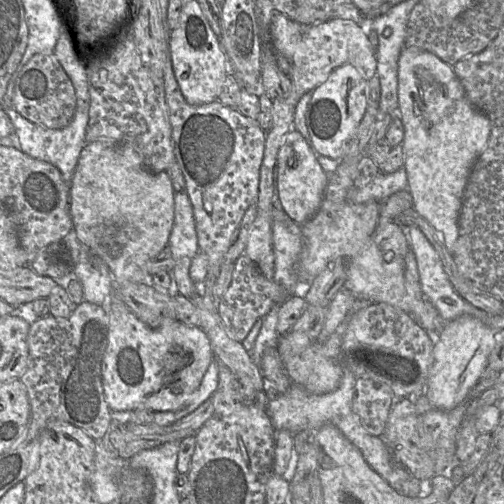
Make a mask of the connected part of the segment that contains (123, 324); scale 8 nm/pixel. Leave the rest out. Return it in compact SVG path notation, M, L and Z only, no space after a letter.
M114 291L108 303L108 343L102 360L102 387L111 411L150 409L154 412L180 409L199 387L209 365L214 360L210 341L199 326L187 326L177 319L165 318L157 328L141 321Z

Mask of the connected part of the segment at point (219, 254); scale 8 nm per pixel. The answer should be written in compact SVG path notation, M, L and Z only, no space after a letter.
M169 48L164 67L164 89L172 129L175 161L184 176L185 192L192 204L199 251L204 253L208 260L207 275L204 280L205 293L212 294L231 239L246 210L257 203L266 131L260 127L257 120L245 117L237 108L226 106L218 100L200 106L188 104L175 78Z

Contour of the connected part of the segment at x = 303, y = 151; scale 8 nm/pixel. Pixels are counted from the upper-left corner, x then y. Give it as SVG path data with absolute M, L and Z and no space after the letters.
M293 128L287 134L277 155L278 202L291 220L304 224L317 213L324 198L328 176L305 138Z

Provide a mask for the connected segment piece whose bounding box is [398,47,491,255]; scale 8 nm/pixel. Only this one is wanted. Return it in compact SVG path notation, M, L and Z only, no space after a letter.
M404 47L400 54L398 104L398 116L404 126L404 167L413 208L442 236L452 255L464 189L473 164L487 144L490 121L469 102L453 66L417 48Z

